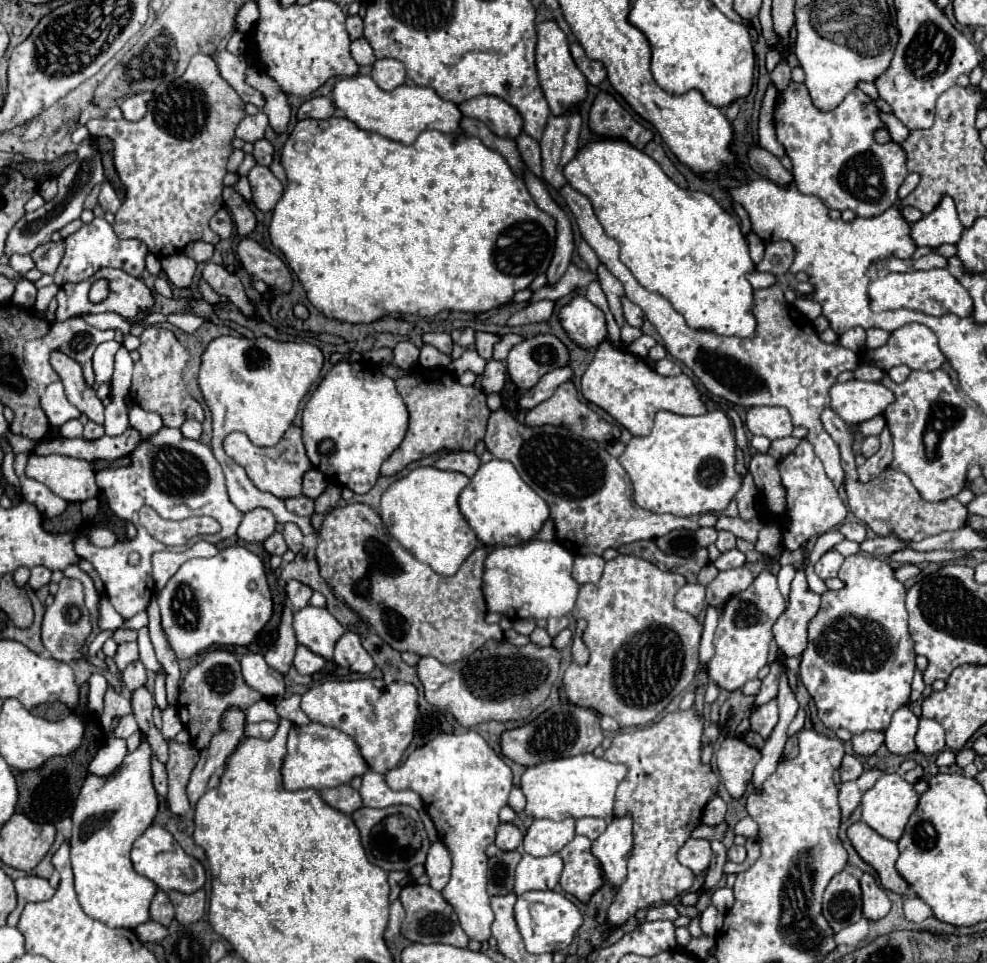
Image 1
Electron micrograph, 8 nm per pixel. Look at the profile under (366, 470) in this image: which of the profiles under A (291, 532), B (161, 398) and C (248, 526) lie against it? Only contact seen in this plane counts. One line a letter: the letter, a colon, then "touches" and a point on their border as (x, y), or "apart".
A: apart
B: apart
C: apart

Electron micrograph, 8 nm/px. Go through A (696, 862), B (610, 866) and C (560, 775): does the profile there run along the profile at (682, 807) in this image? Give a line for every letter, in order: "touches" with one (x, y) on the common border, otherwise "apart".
A: touches (680, 862)
B: touches (632, 843)
C: touches (619, 782)

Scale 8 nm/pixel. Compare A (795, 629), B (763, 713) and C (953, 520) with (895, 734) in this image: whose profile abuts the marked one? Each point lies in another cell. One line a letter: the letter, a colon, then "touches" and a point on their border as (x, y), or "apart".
A: apart
B: apart
C: apart

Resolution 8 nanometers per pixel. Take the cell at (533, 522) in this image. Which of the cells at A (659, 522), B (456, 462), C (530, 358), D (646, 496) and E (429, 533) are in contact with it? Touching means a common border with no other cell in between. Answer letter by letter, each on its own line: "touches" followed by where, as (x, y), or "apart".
A: touches (526, 483)
B: touches (476, 471)
C: apart
D: apart
E: touches (464, 516)

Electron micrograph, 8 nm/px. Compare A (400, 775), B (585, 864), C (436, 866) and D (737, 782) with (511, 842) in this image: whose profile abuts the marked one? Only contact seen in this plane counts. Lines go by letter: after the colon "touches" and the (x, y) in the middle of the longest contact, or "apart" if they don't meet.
A: touches (495, 832)
B: apart
C: apart
D: apart

